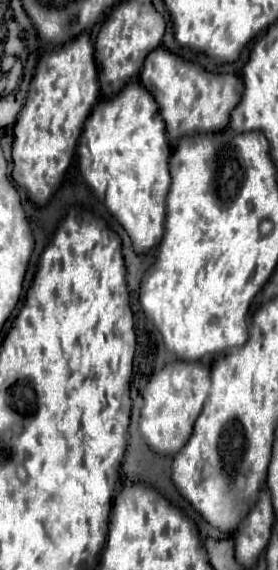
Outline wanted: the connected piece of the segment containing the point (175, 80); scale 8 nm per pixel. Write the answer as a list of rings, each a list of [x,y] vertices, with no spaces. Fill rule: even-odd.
[[[157,46],[149,52],[141,70],[141,82],[159,104],[171,146],[189,132],[215,132],[225,128],[229,124],[233,104],[237,104],[243,90],[239,76],[209,72],[199,64],[171,54],[165,46]]]

